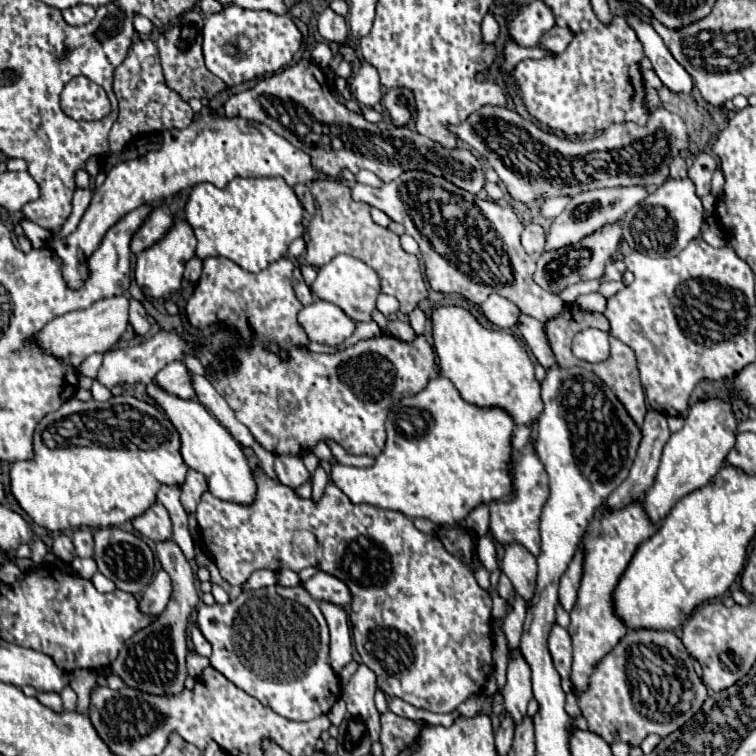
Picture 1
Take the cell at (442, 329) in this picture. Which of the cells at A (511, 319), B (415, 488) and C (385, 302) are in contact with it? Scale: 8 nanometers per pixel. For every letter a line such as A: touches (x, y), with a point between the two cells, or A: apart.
A: touches (502, 329)
B: touches (474, 403)
C: apart

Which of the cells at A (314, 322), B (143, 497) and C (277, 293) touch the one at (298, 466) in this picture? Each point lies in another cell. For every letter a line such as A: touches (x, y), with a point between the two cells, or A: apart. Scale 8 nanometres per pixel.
A: apart
B: apart
C: touches (288, 455)

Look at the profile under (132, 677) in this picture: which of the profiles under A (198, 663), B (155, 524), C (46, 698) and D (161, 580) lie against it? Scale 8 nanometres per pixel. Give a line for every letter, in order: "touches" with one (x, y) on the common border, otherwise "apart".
A: touches (186, 663)
B: touches (163, 540)
C: apart
D: touches (171, 589)

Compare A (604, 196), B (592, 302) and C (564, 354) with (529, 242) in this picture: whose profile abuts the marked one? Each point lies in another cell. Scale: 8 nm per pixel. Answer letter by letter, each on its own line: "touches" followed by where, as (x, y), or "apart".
A: touches (545, 240)
B: apart
C: apart

